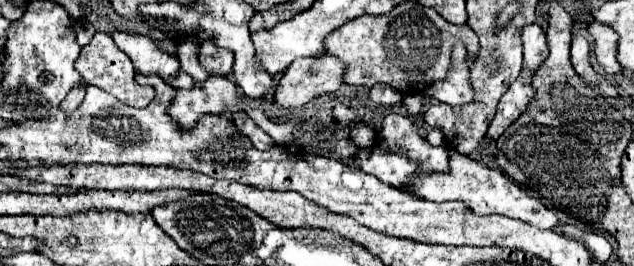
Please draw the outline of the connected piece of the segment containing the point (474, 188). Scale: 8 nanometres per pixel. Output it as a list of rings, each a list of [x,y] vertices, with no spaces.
[[[450,150],[450,172],[448,174],[430,174],[422,176],[420,180],[414,180],[414,186],[410,186],[416,196],[432,200],[432,202],[448,202],[448,200],[460,200],[464,202],[474,214],[488,216],[488,214],[502,214],[508,218],[524,220],[538,228],[554,228],[558,224],[558,218],[552,210],[548,210],[540,200],[524,194],[520,184],[512,182],[502,170],[482,166],[474,162],[468,156],[458,154],[456,150]]]

